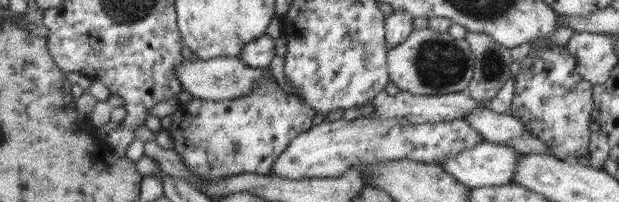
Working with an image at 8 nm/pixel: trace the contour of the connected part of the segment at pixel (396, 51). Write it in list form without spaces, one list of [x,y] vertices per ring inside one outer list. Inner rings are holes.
[[[427,27],[414,29],[406,41],[387,50],[388,73],[401,91],[414,95],[439,96],[467,89],[473,78],[474,54],[464,39],[438,33]]]

